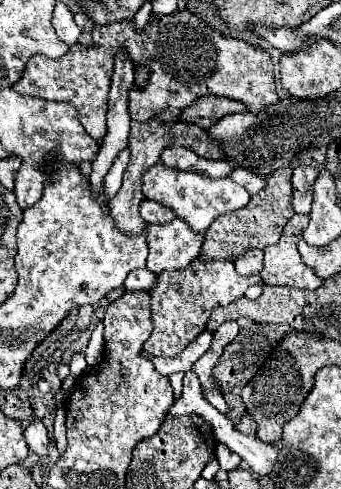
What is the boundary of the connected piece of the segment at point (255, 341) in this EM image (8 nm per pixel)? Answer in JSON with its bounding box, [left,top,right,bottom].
[212,323,290,423]

